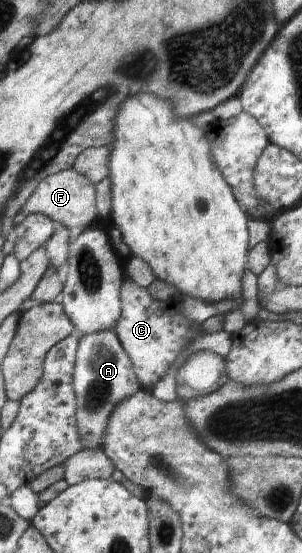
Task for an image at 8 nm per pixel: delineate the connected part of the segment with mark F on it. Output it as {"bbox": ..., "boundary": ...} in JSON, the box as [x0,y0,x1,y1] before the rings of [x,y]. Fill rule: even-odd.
{"bbox":[25,169,97,231],"boundary":[[[67,169],[57,174],[49,175],[39,185],[34,194],[25,204],[25,215],[29,213],[41,213],[55,221],[59,226],[83,231],[97,216],[95,210],[96,188],[85,176],[75,169]]]}

